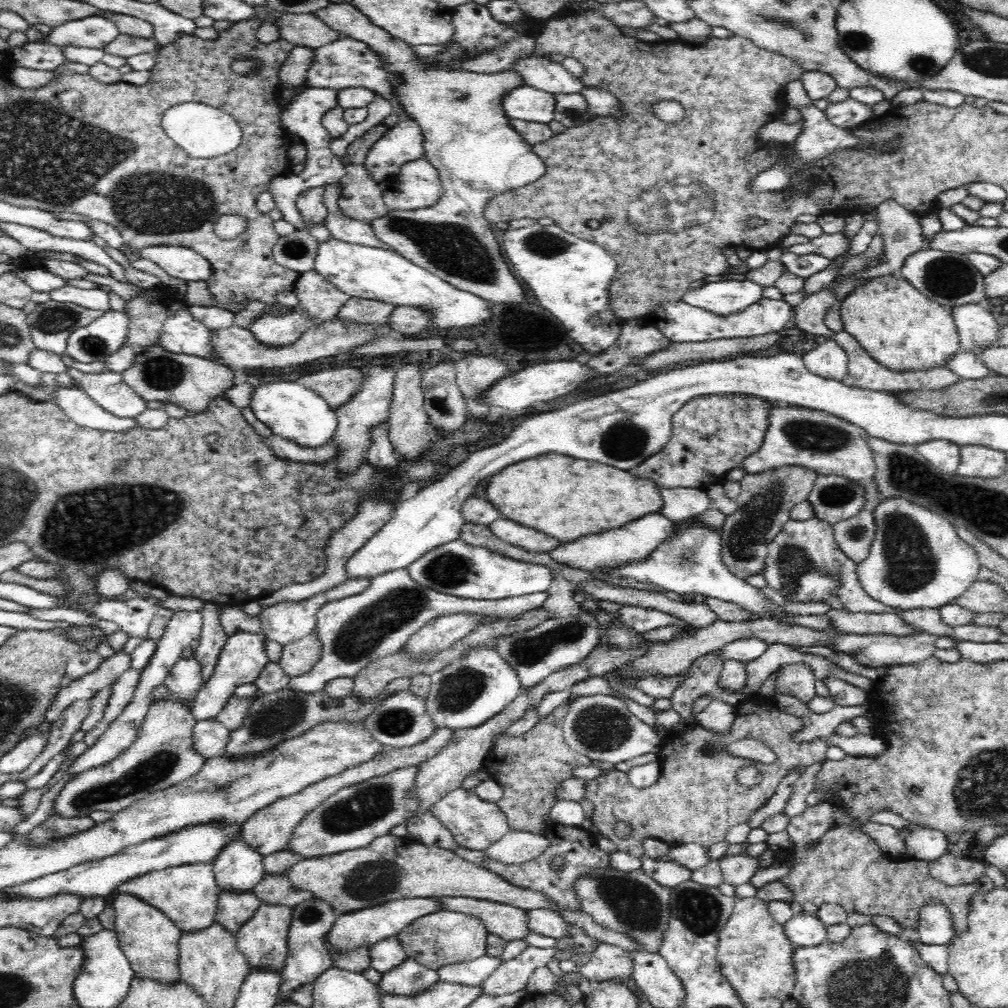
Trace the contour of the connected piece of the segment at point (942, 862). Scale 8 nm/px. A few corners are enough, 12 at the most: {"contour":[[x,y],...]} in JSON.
{"contour":[[946,853],[928,862],[931,876],[949,886],[974,884],[986,860]]}

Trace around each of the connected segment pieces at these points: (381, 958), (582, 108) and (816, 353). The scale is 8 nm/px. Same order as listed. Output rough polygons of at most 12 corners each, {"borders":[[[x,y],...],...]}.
{"borders":[[[399,936],[370,945],[370,966],[384,973],[409,956]],[[582,92],[554,94],[554,119],[566,128],[596,118]],[[833,339],[803,357],[812,374],[843,381],[845,350]]]}

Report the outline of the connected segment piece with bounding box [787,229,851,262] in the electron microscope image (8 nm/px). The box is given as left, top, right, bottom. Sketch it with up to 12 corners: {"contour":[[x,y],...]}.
{"contour":[[844,229],[787,248],[797,255],[818,254],[830,262],[844,257],[850,242]]}

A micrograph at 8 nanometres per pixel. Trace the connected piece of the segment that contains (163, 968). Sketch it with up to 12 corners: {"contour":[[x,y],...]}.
{"contour":[[131,894],[113,901],[135,976],[181,980],[182,931]]}

